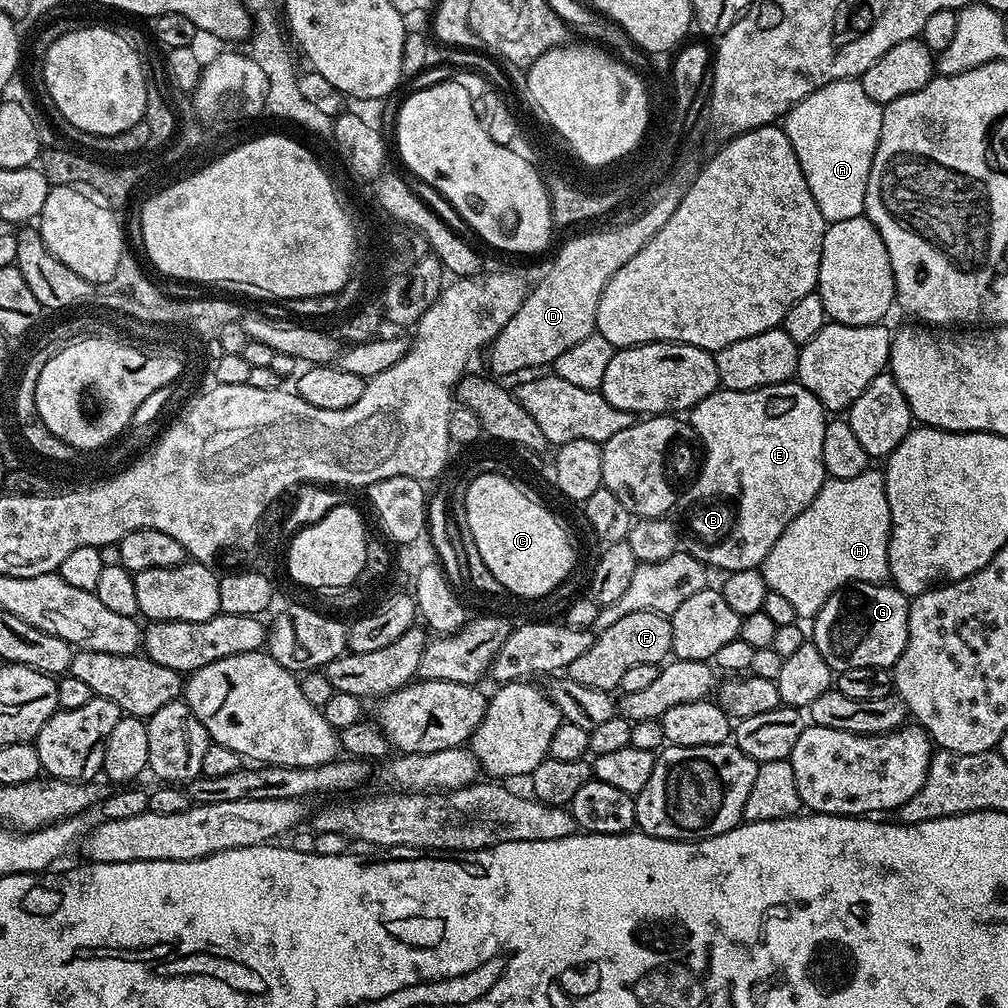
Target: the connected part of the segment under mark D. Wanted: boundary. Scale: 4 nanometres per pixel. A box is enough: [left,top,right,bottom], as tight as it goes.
[486,187,684,378]

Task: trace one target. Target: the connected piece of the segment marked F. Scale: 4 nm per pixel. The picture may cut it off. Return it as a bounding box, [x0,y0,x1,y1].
[566,612,671,692]

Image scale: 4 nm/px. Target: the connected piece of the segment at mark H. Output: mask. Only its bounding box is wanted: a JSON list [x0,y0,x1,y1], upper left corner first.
[762,470,890,618]

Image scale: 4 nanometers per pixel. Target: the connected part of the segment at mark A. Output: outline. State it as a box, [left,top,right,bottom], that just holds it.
[783,79,883,223]

